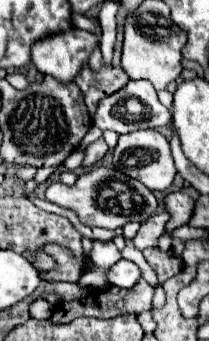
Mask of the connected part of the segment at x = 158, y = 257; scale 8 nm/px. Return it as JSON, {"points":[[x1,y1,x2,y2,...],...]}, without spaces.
{"points":[[157,247,146,248,143,250,143,254,147,262,157,273,159,282,166,281,168,277,172,277,182,270,180,254,175,253,173,250,162,252]]}

